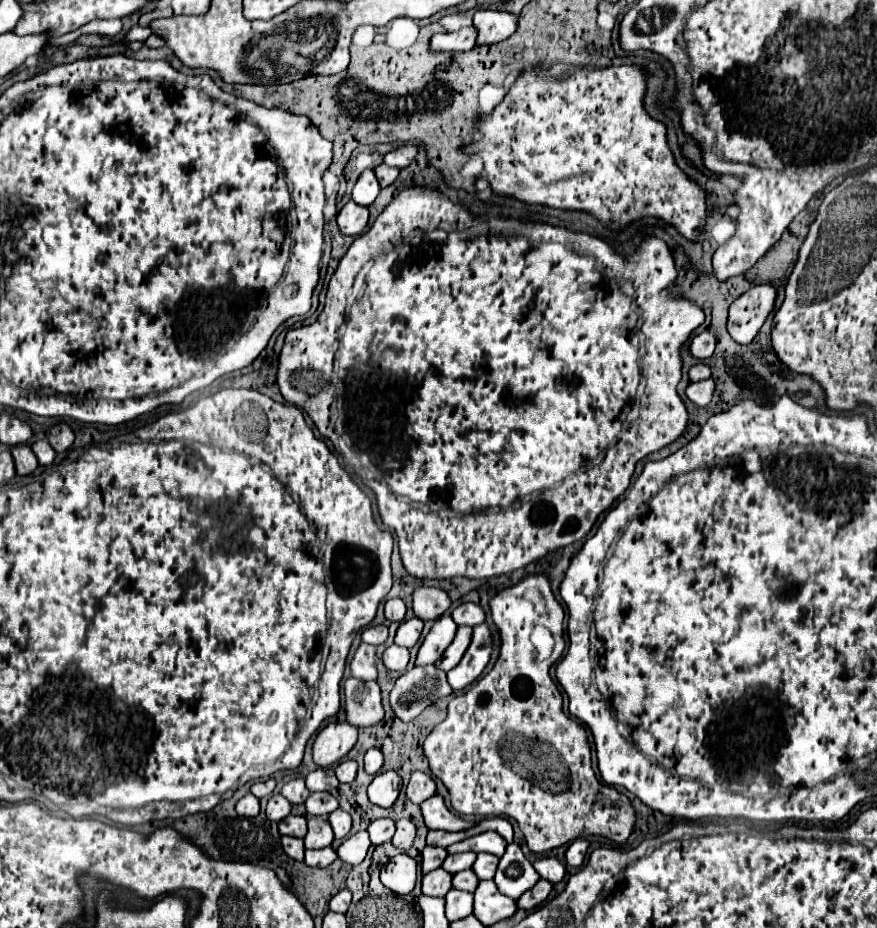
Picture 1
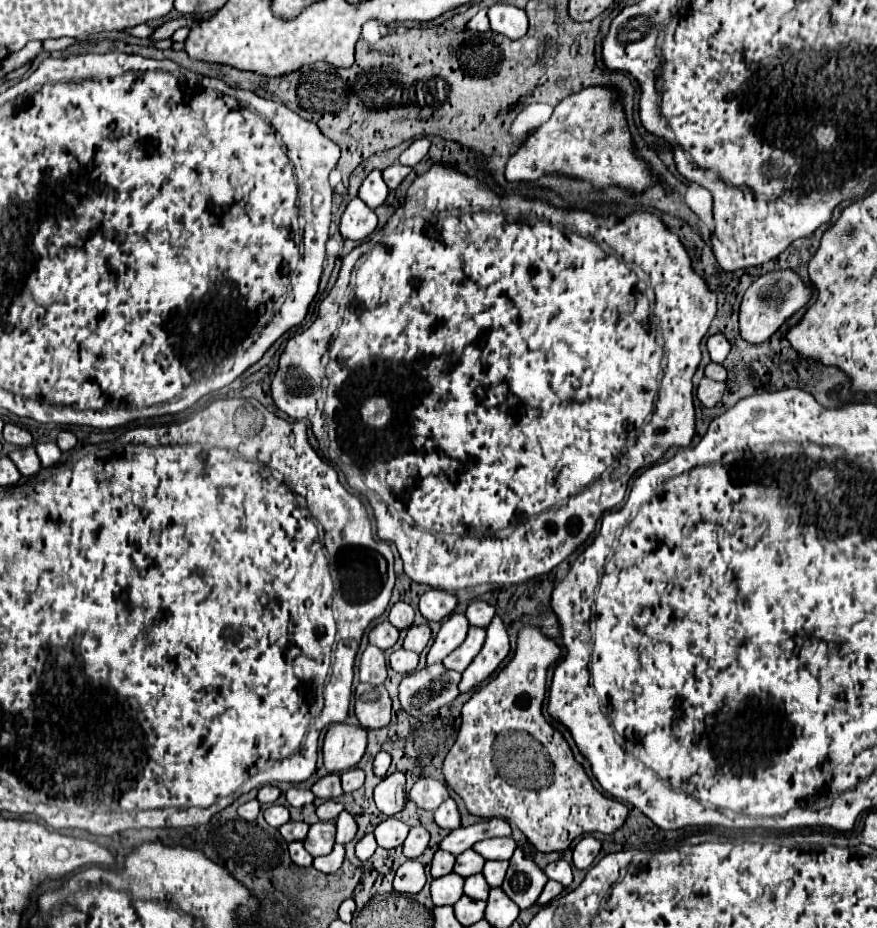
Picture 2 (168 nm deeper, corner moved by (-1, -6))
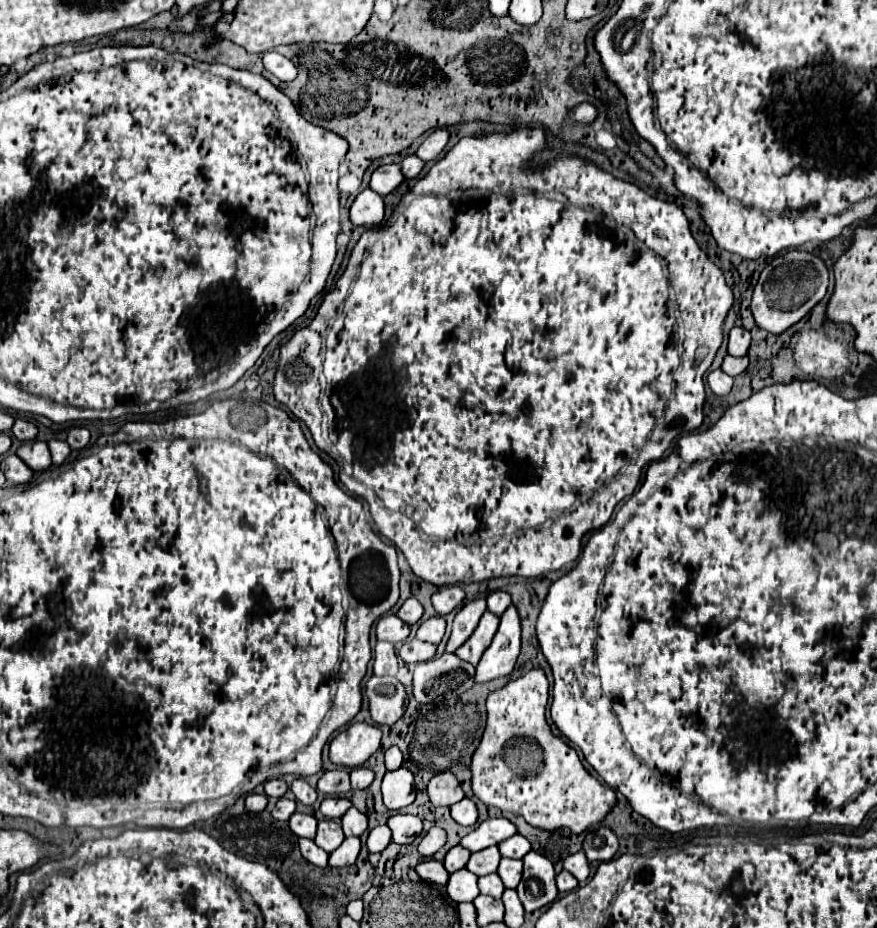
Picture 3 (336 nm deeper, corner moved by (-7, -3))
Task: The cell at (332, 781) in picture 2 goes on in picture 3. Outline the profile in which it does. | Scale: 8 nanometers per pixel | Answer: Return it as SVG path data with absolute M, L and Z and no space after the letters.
M331 770L331 772L325 772L319 782L317 782L317 790L327 794L327 796L339 796L339 794L345 794L351 790L349 786L349 770Z

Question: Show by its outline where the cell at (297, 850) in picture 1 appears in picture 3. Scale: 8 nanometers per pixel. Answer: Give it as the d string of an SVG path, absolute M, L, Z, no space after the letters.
M299 838L299 850L303 854L303 858L319 868L325 868L327 866L327 858L329 854L325 850L321 850L313 840L307 840L307 838Z

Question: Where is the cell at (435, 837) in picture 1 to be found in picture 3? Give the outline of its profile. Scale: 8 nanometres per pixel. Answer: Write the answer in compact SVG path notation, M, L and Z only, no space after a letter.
M489 818L489 820L483 820L477 828L473 828L467 836L463 836L459 844L469 852L477 852L487 846L495 846L511 838L513 834L517 834L517 828L513 822L509 822L507 818Z

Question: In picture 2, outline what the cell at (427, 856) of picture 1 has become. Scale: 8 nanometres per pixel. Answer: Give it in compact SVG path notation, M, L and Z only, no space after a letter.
M435 851L435 857L433 857L433 865L431 865L431 877L437 879L441 875L447 875L453 871L453 865L455 865L455 857L445 853L445 851Z

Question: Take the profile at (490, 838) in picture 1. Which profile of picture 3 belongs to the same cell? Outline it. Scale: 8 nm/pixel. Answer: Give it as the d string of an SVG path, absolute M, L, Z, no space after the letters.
M515 834L515 836L499 842L497 848L499 848L503 858L523 858L531 850L531 844L521 834Z

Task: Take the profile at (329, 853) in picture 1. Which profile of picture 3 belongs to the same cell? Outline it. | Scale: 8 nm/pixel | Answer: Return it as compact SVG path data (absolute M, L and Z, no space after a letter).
M345 838L343 844L329 854L329 866L331 868L341 868L341 866L351 866L357 860L357 854L361 850L359 838Z

